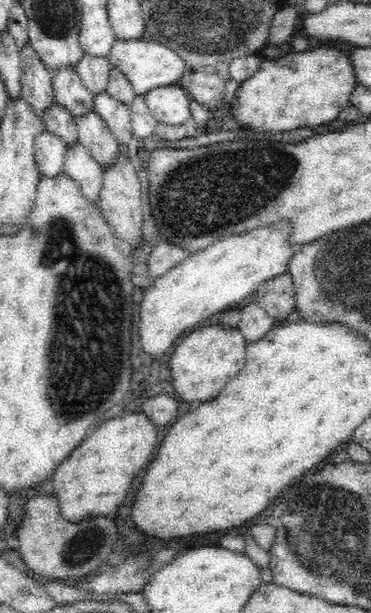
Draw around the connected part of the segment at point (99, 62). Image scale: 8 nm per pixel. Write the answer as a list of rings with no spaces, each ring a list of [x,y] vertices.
[[[84,52],[82,60],[74,67],[80,75],[84,86],[92,92],[94,96],[104,92],[109,81],[110,63],[107,57],[90,56]]]

